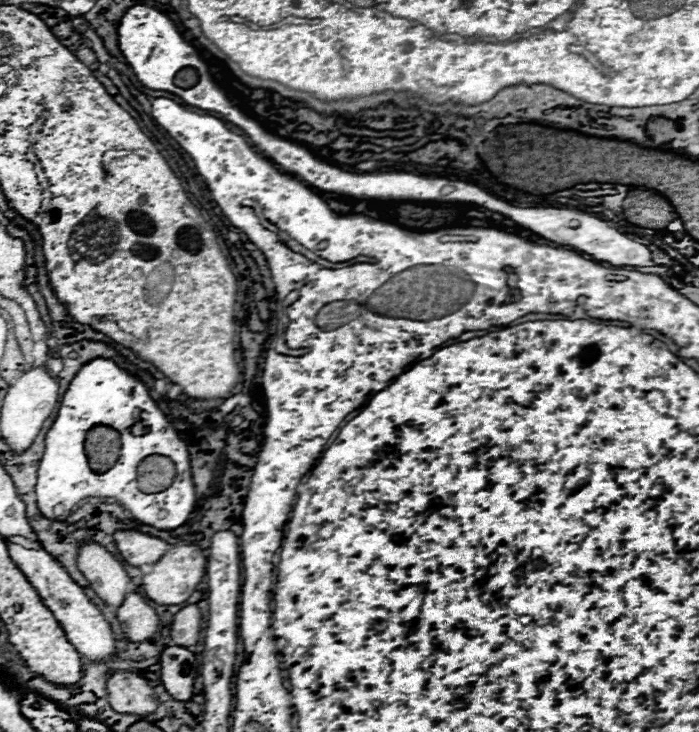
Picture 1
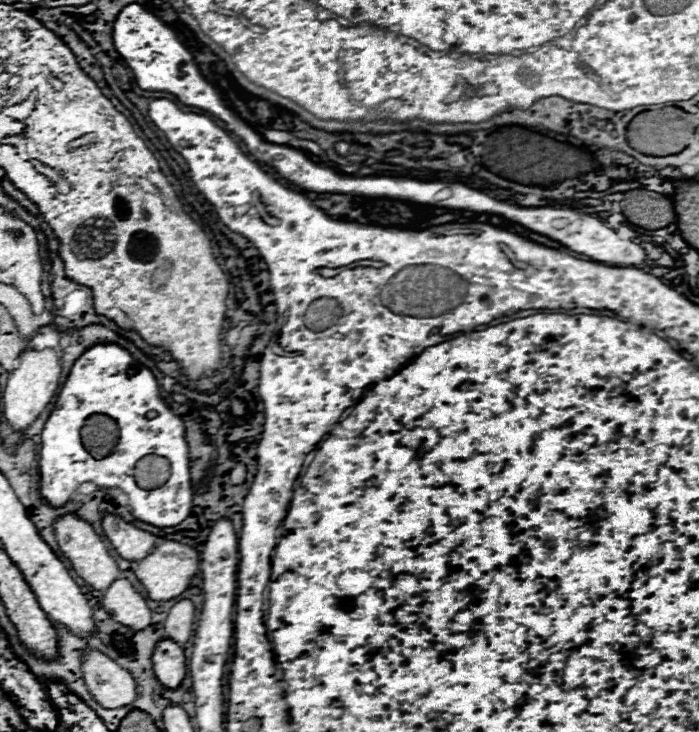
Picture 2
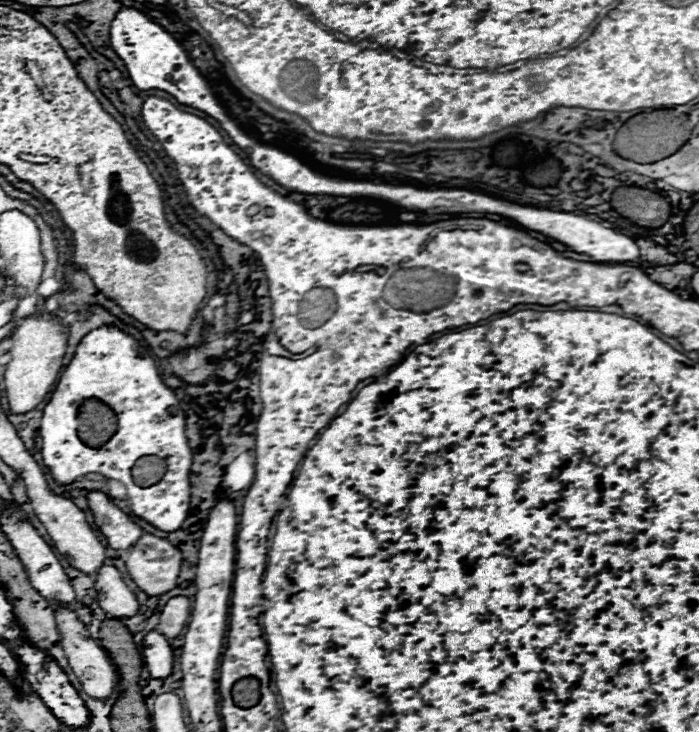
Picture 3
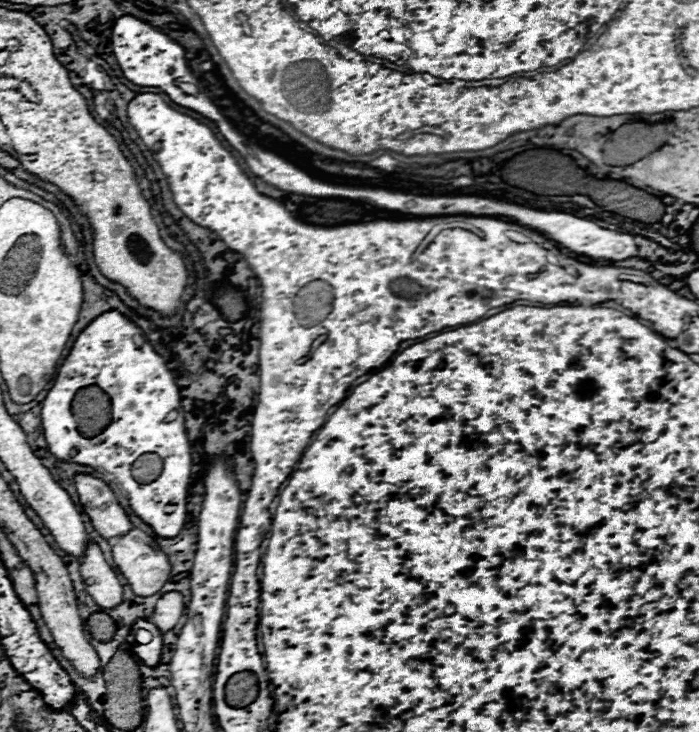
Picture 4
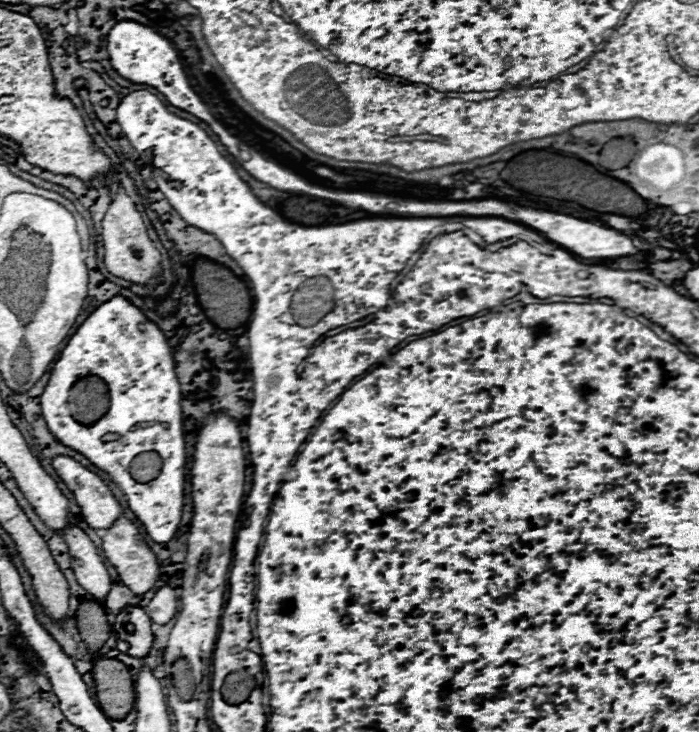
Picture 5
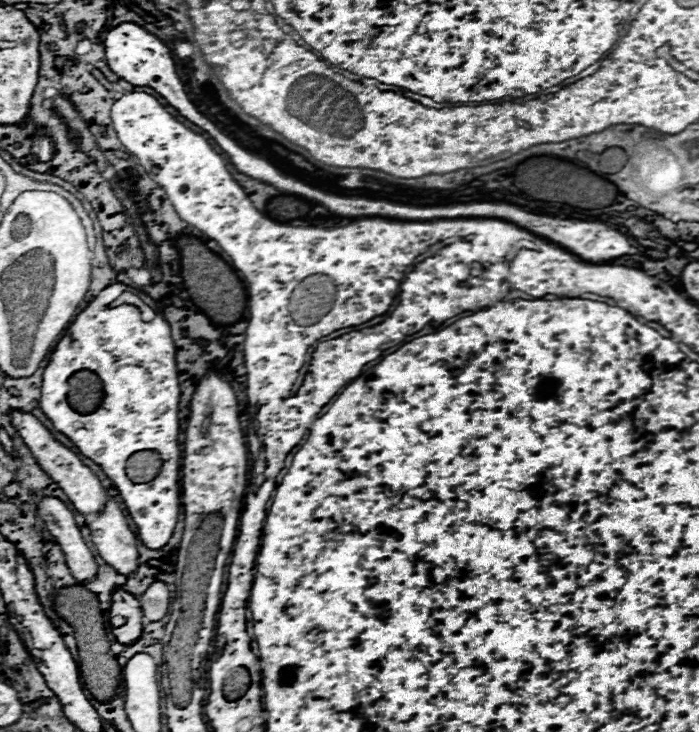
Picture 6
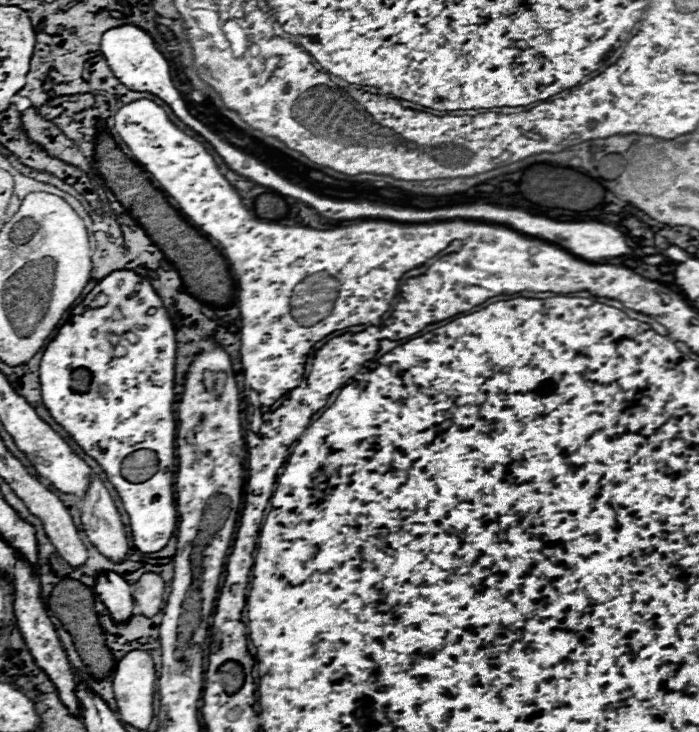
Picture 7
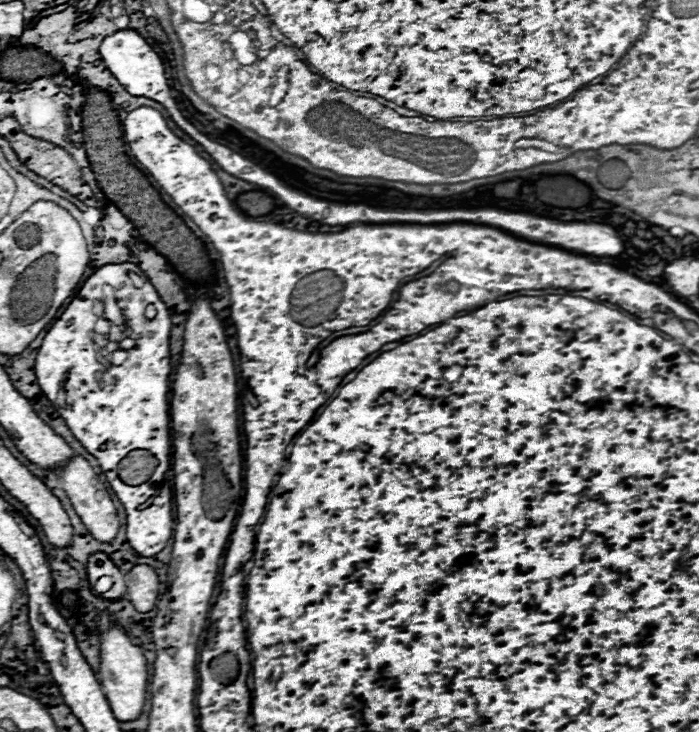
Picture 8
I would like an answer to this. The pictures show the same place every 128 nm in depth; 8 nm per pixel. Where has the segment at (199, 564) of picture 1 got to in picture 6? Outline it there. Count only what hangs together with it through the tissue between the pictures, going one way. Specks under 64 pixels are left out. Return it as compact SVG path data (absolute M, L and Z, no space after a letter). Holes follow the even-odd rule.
M110 500L106 510L94 516L90 532L100 558L104 558L118 574L130 576L138 570L140 554L136 550L136 536L116 502Z

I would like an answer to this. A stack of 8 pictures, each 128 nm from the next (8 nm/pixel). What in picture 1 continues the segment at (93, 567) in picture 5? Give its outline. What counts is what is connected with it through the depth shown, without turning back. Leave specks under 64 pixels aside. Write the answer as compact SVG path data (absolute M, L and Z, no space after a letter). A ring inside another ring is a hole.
M134 592L124 598L122 608L116 610L116 616L126 638L132 642L146 642L160 630L160 616L156 610Z

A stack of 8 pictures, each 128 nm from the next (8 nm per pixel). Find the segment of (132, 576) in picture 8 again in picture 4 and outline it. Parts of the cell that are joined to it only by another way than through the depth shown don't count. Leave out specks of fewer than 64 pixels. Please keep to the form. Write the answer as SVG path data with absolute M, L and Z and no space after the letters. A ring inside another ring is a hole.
M168 592L158 600L156 610L148 616L148 620L156 624L162 632L168 632L178 624L180 616L184 614L184 608L186 608L184 596L180 592Z

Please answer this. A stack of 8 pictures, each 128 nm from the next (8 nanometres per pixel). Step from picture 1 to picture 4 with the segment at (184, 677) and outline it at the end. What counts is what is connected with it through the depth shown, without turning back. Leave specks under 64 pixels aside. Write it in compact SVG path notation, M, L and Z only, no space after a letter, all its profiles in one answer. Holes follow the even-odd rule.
M138 620L134 626L138 626L138 628L144 628L144 630L152 632L152 642L148 642L148 644L134 644L134 646L132 646L134 656L138 656L146 666L152 666L152 668L160 666L162 648L164 648L162 632L160 632L152 622L146 622L146 620Z

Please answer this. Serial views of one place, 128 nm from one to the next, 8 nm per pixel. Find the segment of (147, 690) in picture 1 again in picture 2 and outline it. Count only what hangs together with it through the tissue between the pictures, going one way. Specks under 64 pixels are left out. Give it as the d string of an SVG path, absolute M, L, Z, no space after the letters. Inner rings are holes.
M86 652L82 672L90 694L104 708L130 706L138 698L134 676L102 652Z

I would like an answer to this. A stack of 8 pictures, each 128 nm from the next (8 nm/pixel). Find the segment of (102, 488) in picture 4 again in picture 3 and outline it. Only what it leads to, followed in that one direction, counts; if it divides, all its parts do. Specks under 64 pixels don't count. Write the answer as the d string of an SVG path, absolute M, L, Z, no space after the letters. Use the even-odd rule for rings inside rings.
M88 492L88 506L96 518L96 524L100 532L106 536L108 544L114 550L128 550L132 544L138 542L138 538L144 534L144 530L134 524L128 514L124 514L118 506L112 504L112 500L100 492Z

